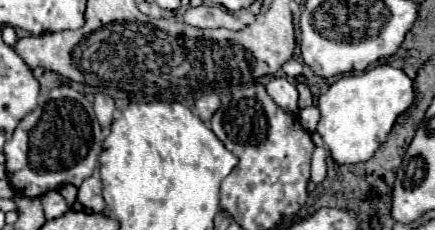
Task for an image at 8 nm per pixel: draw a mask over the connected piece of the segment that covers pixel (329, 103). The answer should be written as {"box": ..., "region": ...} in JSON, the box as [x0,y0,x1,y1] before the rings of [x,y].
{"box":[316,66,414,164],"region":[[[376,66],[364,74],[347,73],[318,98],[322,114],[316,132],[338,164],[366,162],[390,134],[396,118],[414,102],[414,84],[398,68]]]}

